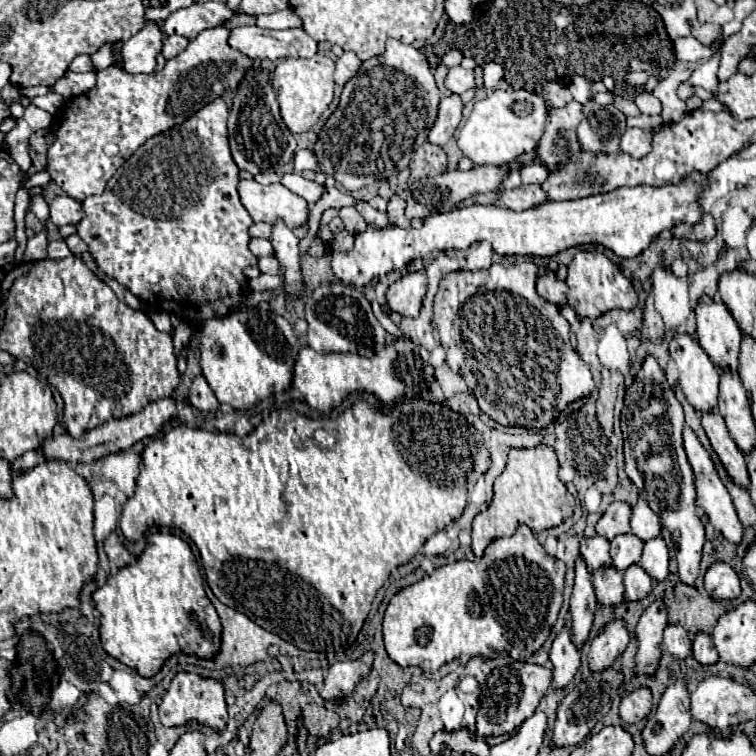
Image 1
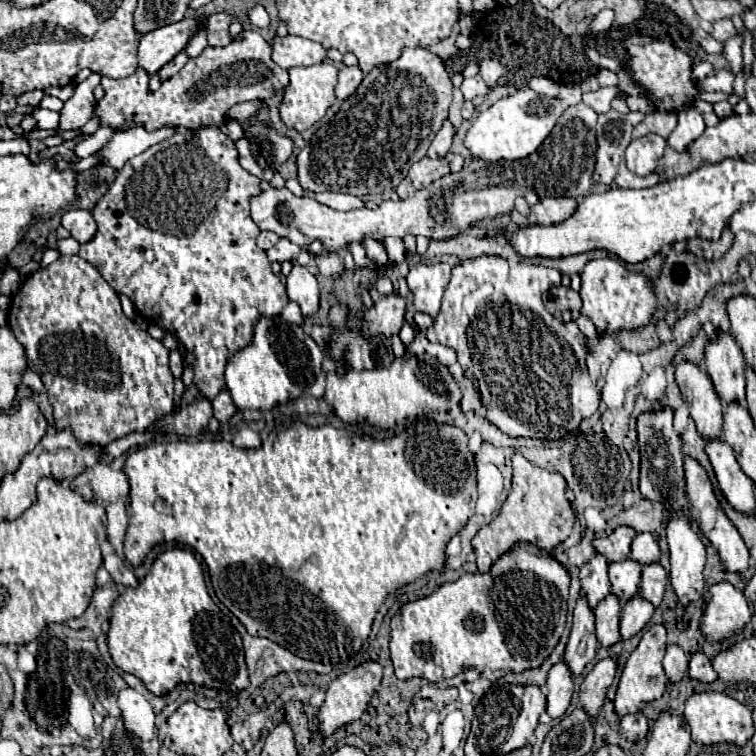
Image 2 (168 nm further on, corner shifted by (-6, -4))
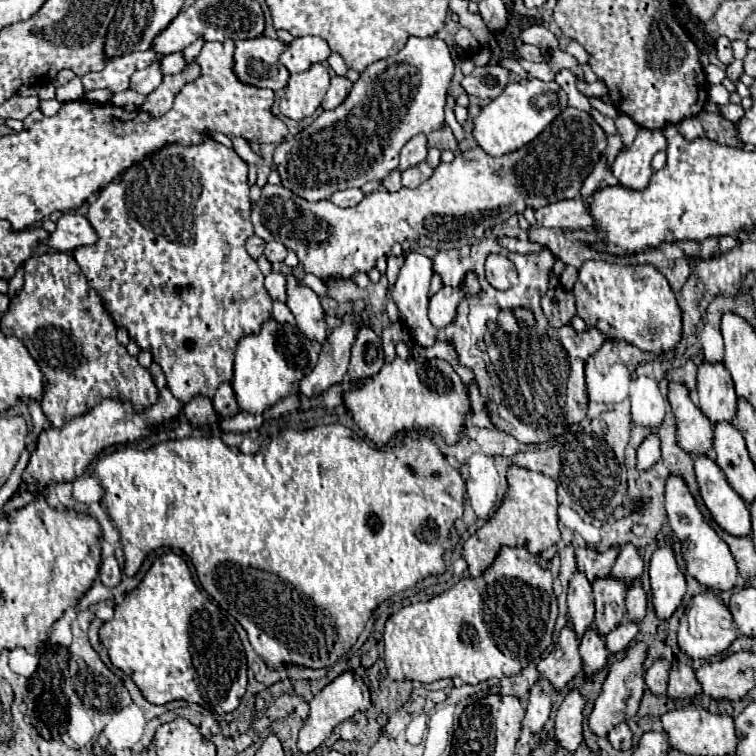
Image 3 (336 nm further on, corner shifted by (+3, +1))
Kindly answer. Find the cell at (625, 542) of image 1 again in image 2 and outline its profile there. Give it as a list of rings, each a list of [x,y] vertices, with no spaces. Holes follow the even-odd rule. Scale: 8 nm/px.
[[[625,559],[625,561],[609,565],[611,593],[619,597],[621,605],[625,605],[637,595],[639,581],[641,581],[641,565],[637,565],[637,561]]]

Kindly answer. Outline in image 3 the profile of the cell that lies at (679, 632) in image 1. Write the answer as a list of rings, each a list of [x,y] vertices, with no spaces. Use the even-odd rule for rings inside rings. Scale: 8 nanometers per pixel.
[[[658,658],[658,660],[646,670],[646,674],[644,674],[646,686],[648,686],[654,694],[658,694],[658,696],[666,694],[668,672],[670,672],[670,662],[664,660],[664,658]]]

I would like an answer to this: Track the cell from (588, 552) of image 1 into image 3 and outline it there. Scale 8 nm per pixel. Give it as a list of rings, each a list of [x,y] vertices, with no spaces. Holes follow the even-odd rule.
[[[576,572],[568,586],[568,618],[578,636],[594,622],[594,600],[592,600],[592,582],[584,572]]]

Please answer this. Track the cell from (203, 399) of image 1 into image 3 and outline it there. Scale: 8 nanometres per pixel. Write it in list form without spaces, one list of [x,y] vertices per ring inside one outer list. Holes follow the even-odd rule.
[[[230,382],[220,384],[220,388],[216,390],[216,394],[212,398],[212,404],[214,404],[214,410],[218,412],[218,416],[222,416],[222,418],[234,416],[238,412],[238,404],[236,404],[236,398],[234,398]]]

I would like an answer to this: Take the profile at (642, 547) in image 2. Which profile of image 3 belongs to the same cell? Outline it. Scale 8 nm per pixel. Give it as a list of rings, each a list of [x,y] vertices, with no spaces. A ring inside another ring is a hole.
[[[624,544],[624,548],[620,548],[620,554],[612,568],[612,576],[622,578],[624,582],[632,582],[642,572],[644,572],[644,560],[640,556],[640,550],[634,544]]]

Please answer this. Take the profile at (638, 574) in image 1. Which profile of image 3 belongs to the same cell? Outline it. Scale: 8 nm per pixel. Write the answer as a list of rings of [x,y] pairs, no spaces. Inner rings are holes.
[[[624,620],[622,624],[618,624],[616,630],[612,630],[604,642],[606,642],[606,648],[614,654],[614,652],[620,652],[624,648],[630,646],[630,642],[634,640],[634,636],[638,634],[638,624],[634,620]]]

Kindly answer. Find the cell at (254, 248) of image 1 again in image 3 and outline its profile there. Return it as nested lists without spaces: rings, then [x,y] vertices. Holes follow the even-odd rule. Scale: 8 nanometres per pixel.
[[[268,242],[264,248],[264,254],[270,262],[282,262],[286,258],[286,248],[280,242]]]

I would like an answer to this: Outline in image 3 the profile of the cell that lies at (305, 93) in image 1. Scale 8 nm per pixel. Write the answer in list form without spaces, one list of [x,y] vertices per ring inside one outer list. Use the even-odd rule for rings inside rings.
[[[312,64],[300,74],[290,74],[286,92],[280,100],[280,112],[292,120],[312,116],[320,106],[330,84],[330,74],[324,64]]]

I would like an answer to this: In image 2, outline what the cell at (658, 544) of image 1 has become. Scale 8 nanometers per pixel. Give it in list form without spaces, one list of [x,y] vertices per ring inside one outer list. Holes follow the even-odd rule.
[[[653,563],[653,565],[643,567],[639,595],[645,601],[649,601],[653,607],[659,607],[659,603],[663,599],[665,585],[667,585],[667,571],[659,563]]]

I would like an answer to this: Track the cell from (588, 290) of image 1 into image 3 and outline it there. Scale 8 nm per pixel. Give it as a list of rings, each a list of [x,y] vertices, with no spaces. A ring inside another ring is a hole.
[[[588,260],[584,262],[578,274],[578,282],[574,284],[572,293],[575,298],[577,315],[582,316],[586,312],[584,320],[588,328],[598,328],[606,338],[620,338],[628,344],[638,346],[646,352],[668,352],[674,348],[680,340],[682,320],[680,320],[680,308],[676,304],[676,298],[666,282],[666,278],[650,264],[644,266],[622,266],[616,262],[606,260]]]

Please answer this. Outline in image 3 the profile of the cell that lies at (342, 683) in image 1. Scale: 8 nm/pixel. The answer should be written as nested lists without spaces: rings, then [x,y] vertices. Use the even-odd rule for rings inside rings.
[[[342,672],[338,678],[334,678],[328,686],[324,686],[310,702],[310,714],[300,730],[300,738],[298,738],[298,750],[302,752],[312,752],[316,750],[330,734],[332,730],[352,718],[358,710],[368,710],[370,708],[370,690],[364,684],[364,680],[360,676],[356,676],[354,672]]]

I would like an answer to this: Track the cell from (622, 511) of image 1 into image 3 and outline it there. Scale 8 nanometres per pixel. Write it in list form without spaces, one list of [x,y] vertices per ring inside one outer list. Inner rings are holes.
[[[608,548],[606,552],[596,552],[596,550],[576,550],[576,560],[578,568],[586,572],[588,580],[594,582],[596,578],[604,578],[610,574],[614,560],[618,556],[618,548]]]

